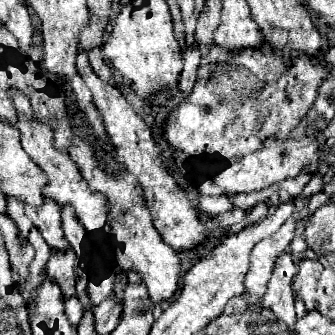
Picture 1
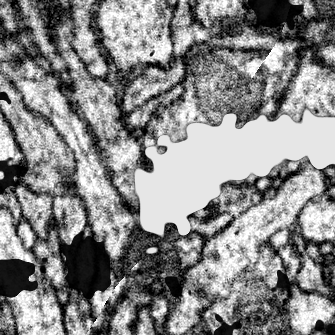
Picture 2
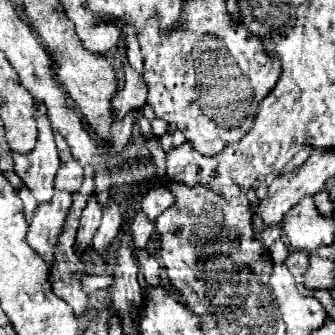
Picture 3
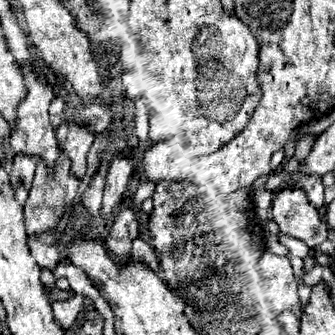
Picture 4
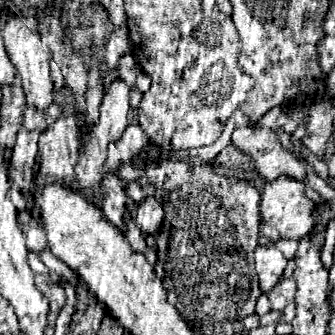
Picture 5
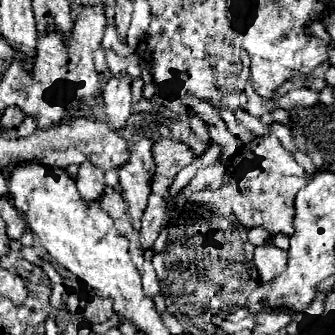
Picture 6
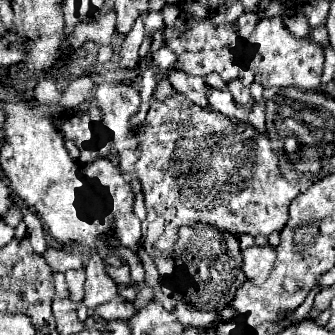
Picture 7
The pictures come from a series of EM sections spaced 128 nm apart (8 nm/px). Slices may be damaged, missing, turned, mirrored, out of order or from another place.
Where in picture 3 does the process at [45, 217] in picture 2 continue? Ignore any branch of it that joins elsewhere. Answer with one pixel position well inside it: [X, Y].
[37, 172]

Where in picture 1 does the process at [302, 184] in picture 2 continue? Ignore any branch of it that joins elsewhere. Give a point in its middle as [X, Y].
[215, 279]

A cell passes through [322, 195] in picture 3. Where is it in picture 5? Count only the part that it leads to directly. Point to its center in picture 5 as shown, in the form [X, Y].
[272, 159]

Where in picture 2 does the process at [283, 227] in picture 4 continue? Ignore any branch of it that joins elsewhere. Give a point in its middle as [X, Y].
[323, 221]

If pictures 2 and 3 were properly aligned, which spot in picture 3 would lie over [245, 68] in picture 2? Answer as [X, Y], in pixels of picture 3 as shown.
[250, 60]

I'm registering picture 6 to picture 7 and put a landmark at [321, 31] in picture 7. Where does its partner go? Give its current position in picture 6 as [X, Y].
[322, 23]

